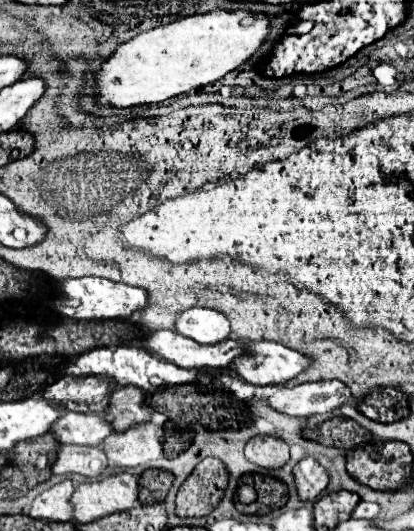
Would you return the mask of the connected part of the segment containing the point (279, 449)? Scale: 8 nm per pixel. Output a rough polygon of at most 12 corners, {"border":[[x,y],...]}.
{"border":[[254,436],[244,452],[252,464],[282,468],[288,444],[274,436]]}

